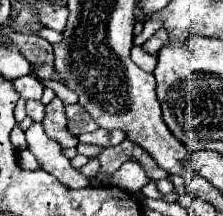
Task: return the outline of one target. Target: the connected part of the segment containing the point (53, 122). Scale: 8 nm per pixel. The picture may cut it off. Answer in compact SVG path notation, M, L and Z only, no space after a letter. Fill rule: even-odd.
M53 98L45 108L45 120L43 126L51 138L61 142L63 148L77 146L77 138L67 130L67 116L65 116L65 104L59 98Z

